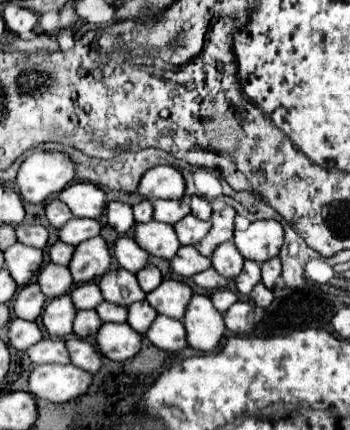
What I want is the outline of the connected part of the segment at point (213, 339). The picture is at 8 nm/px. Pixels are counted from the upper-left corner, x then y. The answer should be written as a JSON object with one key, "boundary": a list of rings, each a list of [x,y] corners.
{"boundary":[[[195,294],[189,300],[183,316],[183,326],[187,332],[187,346],[199,352],[217,350],[225,332],[223,314],[219,314],[211,300],[201,294]]]}

